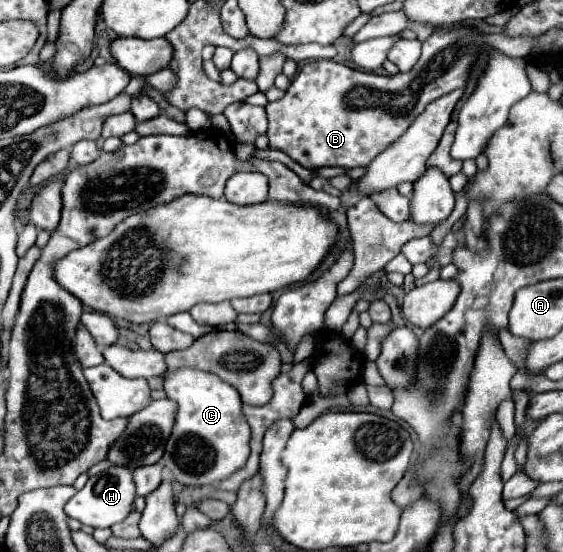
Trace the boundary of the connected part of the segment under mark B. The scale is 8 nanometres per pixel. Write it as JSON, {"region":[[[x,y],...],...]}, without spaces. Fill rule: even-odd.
{"region":[[[464,23],[434,31],[422,43],[422,55],[418,63],[408,73],[398,73],[398,75],[376,75],[368,71],[358,71],[334,59],[320,59],[320,61],[310,61],[302,65],[296,79],[292,79],[292,85],[288,87],[286,95],[266,105],[270,149],[284,151],[306,169],[312,169],[312,167],[318,169],[326,165],[352,169],[358,165],[368,165],[380,151],[384,151],[392,141],[396,141],[410,127],[410,123],[424,111],[424,107],[430,101],[458,87],[466,87],[470,71],[478,61],[478,55],[482,53],[482,49],[486,47],[484,35],[486,33],[482,33],[478,27],[464,25]]]}

